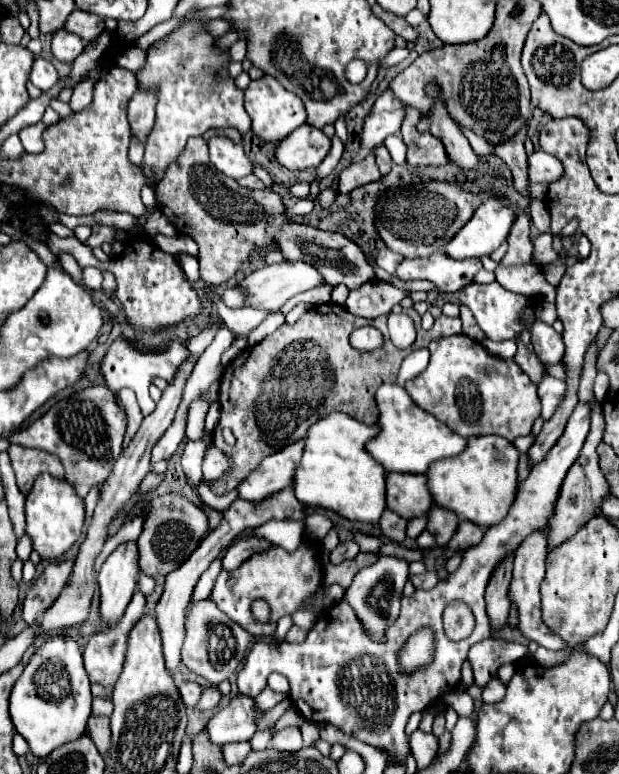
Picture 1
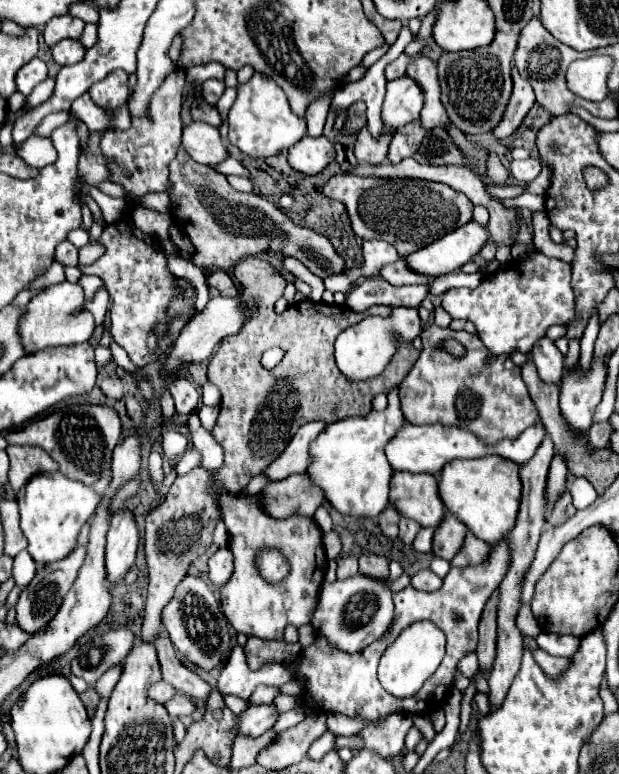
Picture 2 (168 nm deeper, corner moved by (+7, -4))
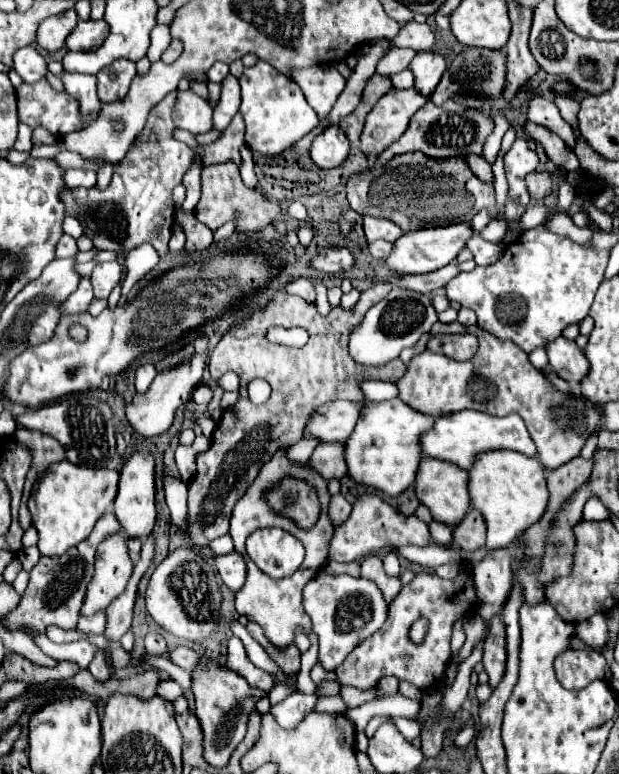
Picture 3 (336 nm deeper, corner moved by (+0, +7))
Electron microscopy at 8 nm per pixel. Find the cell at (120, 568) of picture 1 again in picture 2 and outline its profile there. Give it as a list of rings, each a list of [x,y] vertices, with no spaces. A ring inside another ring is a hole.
[[[130,510],[112,514],[110,528],[108,528],[108,544],[106,544],[106,572],[112,584],[120,576],[124,576],[134,564],[138,540],[140,538],[138,538],[134,514]]]

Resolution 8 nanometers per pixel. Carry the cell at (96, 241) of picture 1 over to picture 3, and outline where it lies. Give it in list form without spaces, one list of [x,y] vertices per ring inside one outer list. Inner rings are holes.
[[[63,235],[61,241],[59,241],[59,245],[57,245],[57,257],[59,257],[59,259],[75,257],[77,251],[79,251],[79,249],[77,249],[77,241],[75,241],[73,237],[69,237],[69,235]]]

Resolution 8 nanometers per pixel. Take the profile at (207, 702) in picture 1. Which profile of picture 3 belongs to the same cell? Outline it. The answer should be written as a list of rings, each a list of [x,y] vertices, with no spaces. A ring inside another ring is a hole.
[[[167,677],[167,679],[163,681],[163,685],[159,687],[159,693],[157,693],[157,695],[165,697],[165,699],[169,699],[169,701],[175,701],[177,697],[183,695],[183,689],[181,689],[171,677]]]

